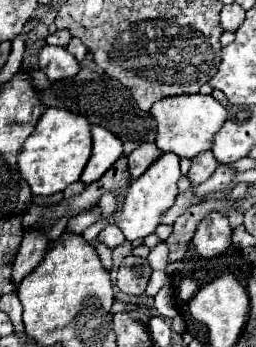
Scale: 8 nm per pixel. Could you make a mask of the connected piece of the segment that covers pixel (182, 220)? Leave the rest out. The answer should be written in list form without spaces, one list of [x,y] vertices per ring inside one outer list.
[[[209,198],[209,200],[203,200],[201,204],[191,206],[183,216],[179,216],[177,222],[173,224],[171,236],[165,240],[165,244],[169,248],[167,264],[173,264],[185,256],[185,246],[193,238],[193,232],[195,232],[199,220],[203,220],[207,216],[207,212],[219,210],[219,212],[227,214],[229,206],[231,206],[229,198]]]

